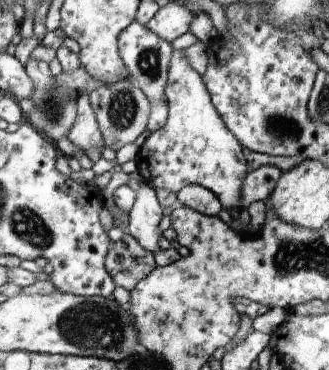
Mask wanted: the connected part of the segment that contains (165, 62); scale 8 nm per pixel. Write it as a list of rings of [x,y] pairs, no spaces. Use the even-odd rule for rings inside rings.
[[[136,21],[121,31],[118,43],[120,44],[118,51],[121,52],[121,58],[125,63],[125,67],[128,67],[128,71],[130,71],[132,83],[141,88],[152,103],[146,133],[158,131],[164,127],[167,120],[169,104],[164,103],[164,99],[166,98],[165,89],[168,79],[168,65],[170,65],[173,47],[171,43],[164,41],[153,31],[146,29],[145,25]]]

